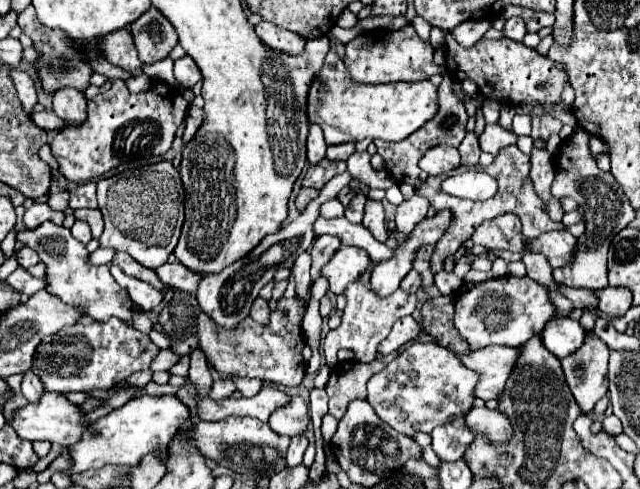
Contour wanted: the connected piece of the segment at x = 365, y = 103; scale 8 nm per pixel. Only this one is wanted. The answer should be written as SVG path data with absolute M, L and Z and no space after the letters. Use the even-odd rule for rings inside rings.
M330 52L324 58L312 90L308 90L308 122L324 130L326 144L360 142L364 138L380 138L386 142L400 142L428 122L436 112L436 86L430 80L420 82L392 82L392 84L360 84L348 78L348 70L340 58Z

